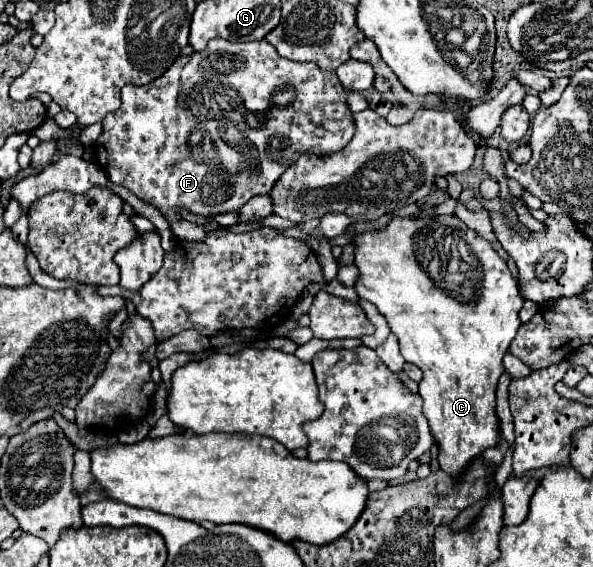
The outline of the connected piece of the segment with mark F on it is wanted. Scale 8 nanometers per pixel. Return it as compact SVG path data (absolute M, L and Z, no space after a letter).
M215 38L207 44L203 52L193 52L191 56L179 56L171 68L155 78L153 82L145 86L125 86L121 90L121 108L113 114L107 114L103 120L103 132L99 140L93 144L93 154L99 160L99 166L107 172L109 180L121 186L127 186L139 200L145 204L155 206L167 220L183 220L181 210L189 210L191 214L213 218L219 214L227 214L233 210L239 210L247 200L259 194L269 194L273 184L281 178L281 174L305 152L313 152L317 156L331 154L335 150L341 150L349 144L349 140L355 134L355 120L353 112L347 104L347 90L341 86L335 72L321 70L313 62L293 62L275 52L275 48L267 40L255 40L255 42L227 42L221 38Z

